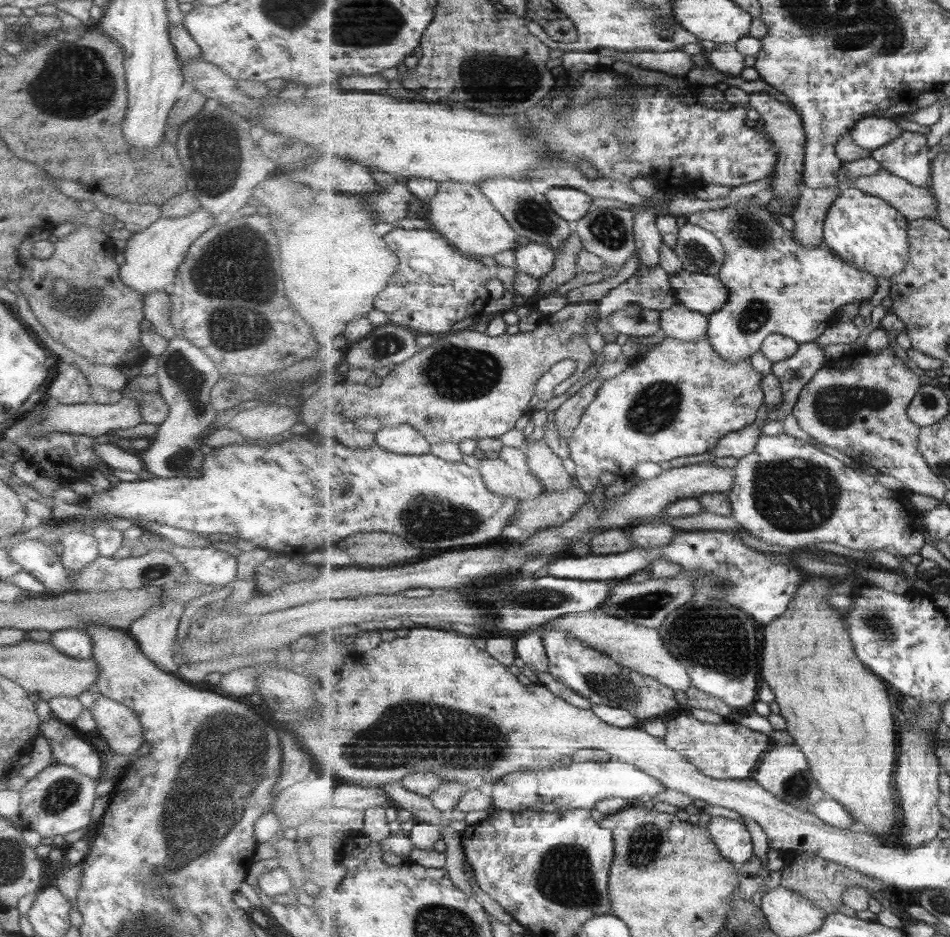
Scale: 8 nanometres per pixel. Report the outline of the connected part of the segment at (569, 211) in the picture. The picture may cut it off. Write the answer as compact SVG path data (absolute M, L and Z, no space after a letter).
M571 187L544 188L553 211L571 224L581 220L593 208L593 197L582 190Z

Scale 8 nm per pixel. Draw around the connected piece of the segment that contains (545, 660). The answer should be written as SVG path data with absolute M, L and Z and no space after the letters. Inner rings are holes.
M535 630L515 641L519 664L526 665L536 674L550 672L550 658L546 652L541 633Z

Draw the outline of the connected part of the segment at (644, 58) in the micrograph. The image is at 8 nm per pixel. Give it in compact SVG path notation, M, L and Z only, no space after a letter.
M674 50L671 52L651 52L651 51L635 51L634 53L628 53L628 51L622 51L622 55L619 55L618 59L620 61L628 62L638 67L642 67L643 69L654 70L659 72L664 72L667 75L674 75L674 76L685 76L687 72L691 72L691 68L695 67L693 61L691 61L691 54L685 52L685 50Z

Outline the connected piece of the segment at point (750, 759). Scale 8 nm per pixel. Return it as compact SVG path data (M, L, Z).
M681 710L679 716L665 723L667 734L663 737L669 748L678 750L691 764L695 764L705 776L717 780L752 779L764 754L772 749L773 740L756 729L747 728L732 720L720 724L699 722L690 712Z

